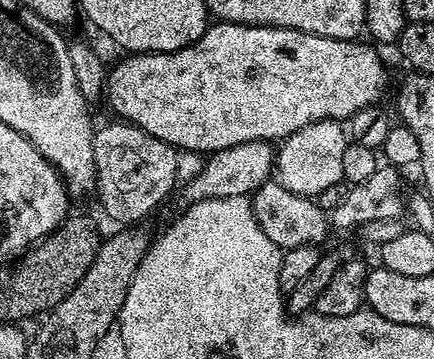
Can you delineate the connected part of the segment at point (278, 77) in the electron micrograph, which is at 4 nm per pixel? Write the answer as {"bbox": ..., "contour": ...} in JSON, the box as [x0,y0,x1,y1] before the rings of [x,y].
{"bbox":[105,20,386,156],"contour":[[[218,20],[207,25],[204,36],[200,36],[200,40],[196,40],[191,46],[163,54],[131,53],[123,62],[111,65],[106,76],[105,101],[110,102],[111,108],[118,113],[115,115],[121,121],[128,122],[131,126],[139,126],[144,132],[156,136],[156,140],[164,140],[182,152],[195,150],[196,153],[202,154],[201,156],[209,156],[216,150],[232,148],[233,145],[244,144],[245,141],[273,143],[300,128],[308,128],[308,124],[316,124],[320,120],[348,120],[353,114],[360,112],[360,108],[379,105],[383,101],[382,93],[386,90],[386,66],[382,63],[381,56],[373,50],[375,47],[370,46],[365,46],[362,40],[345,42],[279,26],[245,26],[239,22]]]}

